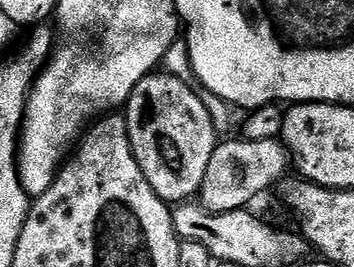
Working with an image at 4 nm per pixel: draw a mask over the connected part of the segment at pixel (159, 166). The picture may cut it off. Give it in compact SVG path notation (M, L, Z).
M151 72L143 78L134 88L126 107L126 117L128 120L128 135L134 156L138 160L138 168L146 176L150 188L158 192L162 201L169 204L180 204L191 196L199 195L203 178L207 174L210 165L210 158L214 155L218 145L218 131L210 112L206 108L203 97L199 93L195 94L187 85L185 79L176 78L171 72L158 74Z

